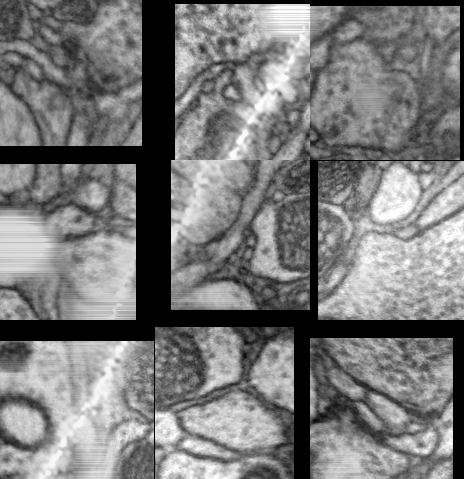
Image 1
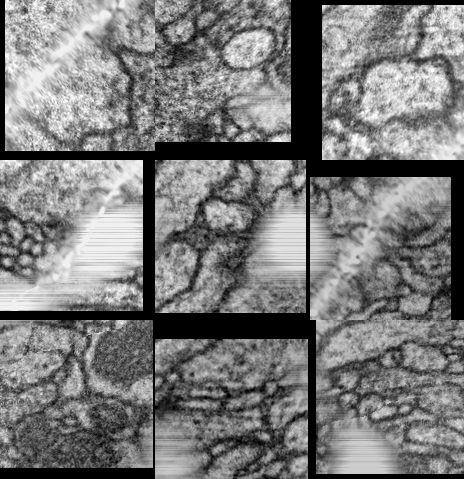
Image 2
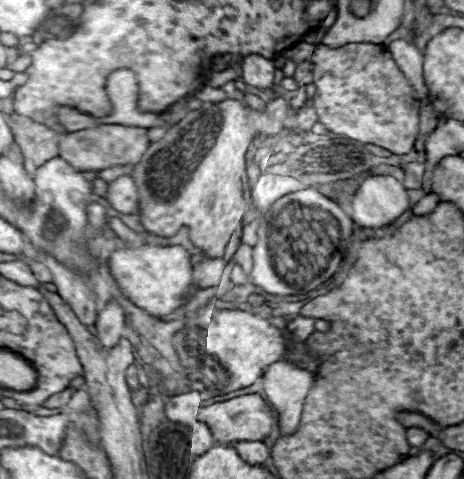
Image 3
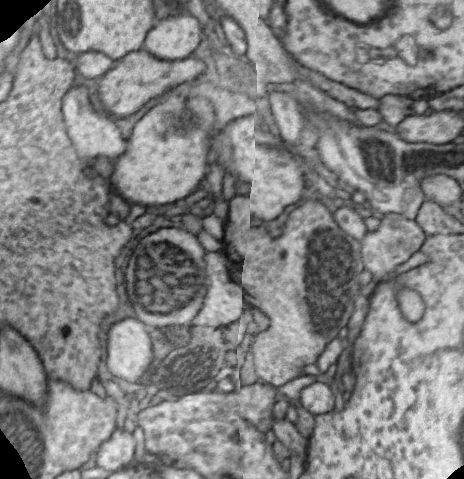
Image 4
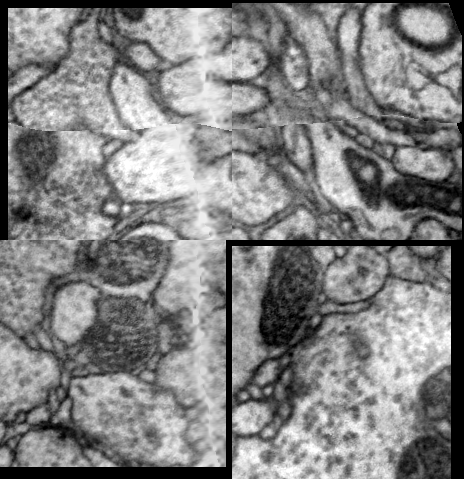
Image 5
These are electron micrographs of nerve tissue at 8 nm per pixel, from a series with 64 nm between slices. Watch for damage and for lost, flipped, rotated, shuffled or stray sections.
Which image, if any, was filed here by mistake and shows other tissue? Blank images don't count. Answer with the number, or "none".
2

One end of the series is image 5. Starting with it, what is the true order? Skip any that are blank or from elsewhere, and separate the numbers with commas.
5, 4, 3, 1

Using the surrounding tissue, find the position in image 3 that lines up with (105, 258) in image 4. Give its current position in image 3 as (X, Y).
(349, 293)

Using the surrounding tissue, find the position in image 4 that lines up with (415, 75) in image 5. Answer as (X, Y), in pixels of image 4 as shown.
(365, 52)

